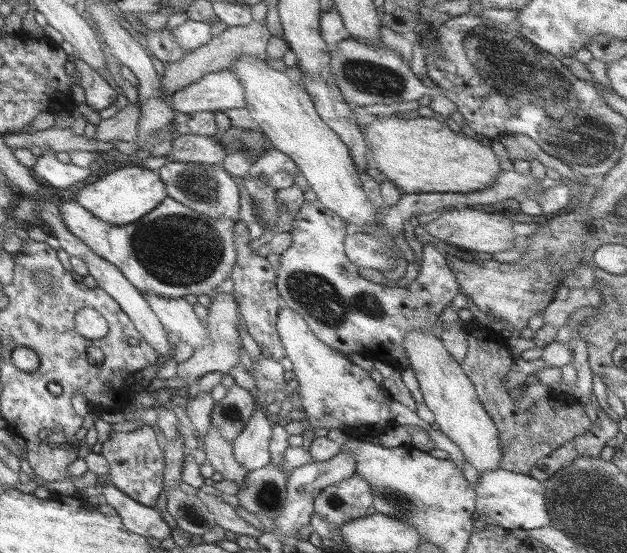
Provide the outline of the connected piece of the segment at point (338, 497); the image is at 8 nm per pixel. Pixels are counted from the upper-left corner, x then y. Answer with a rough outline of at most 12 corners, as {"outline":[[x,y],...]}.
{"outline":[[351,475],[323,487],[313,513],[335,529],[371,517],[369,483]]}

